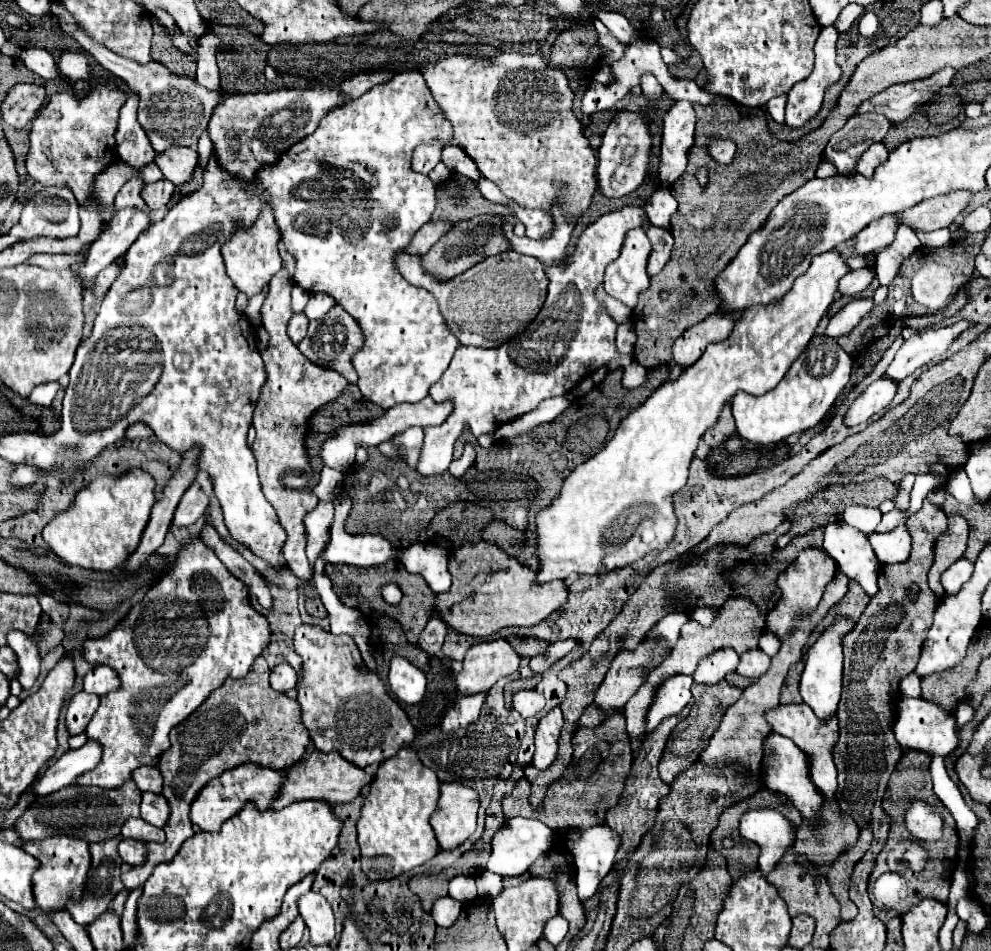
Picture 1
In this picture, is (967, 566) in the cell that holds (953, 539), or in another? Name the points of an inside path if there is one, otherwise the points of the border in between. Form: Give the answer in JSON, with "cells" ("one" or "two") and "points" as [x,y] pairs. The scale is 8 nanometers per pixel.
{"cells":"two","points":[[945,593],[944,587],[941,585],[942,574],[954,562],[963,557]]}

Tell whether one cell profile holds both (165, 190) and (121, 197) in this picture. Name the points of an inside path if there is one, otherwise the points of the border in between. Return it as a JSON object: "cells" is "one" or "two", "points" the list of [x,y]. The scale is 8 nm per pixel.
{"cells":"two","points":[[145,183],[140,194],[142,195],[144,202],[147,202],[147,205],[153,210]]}

